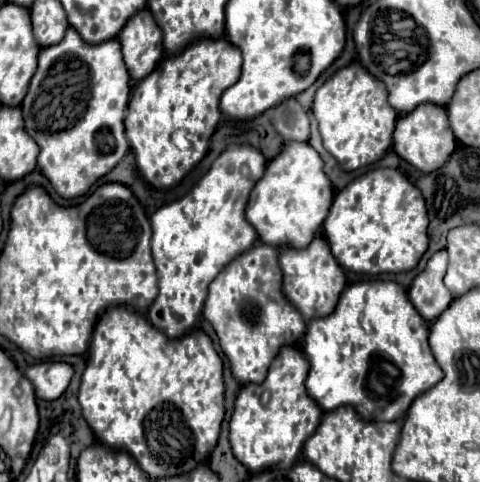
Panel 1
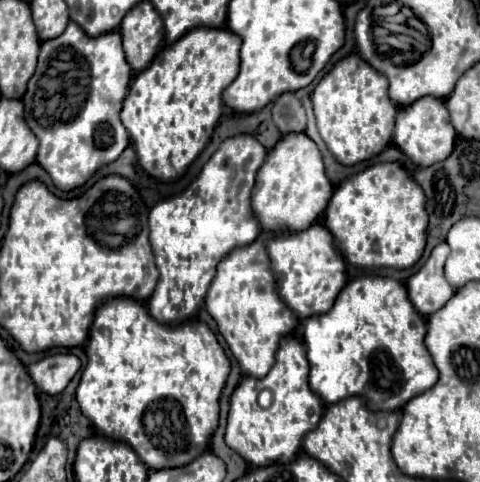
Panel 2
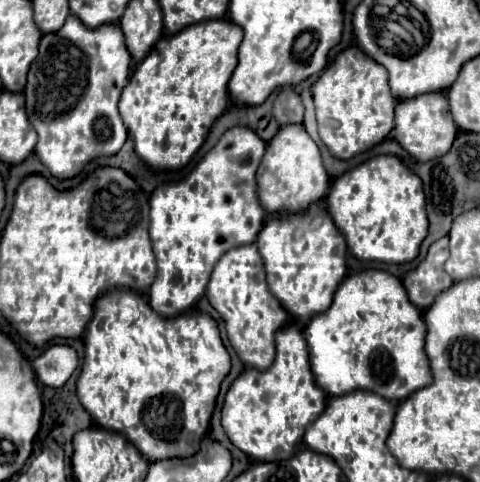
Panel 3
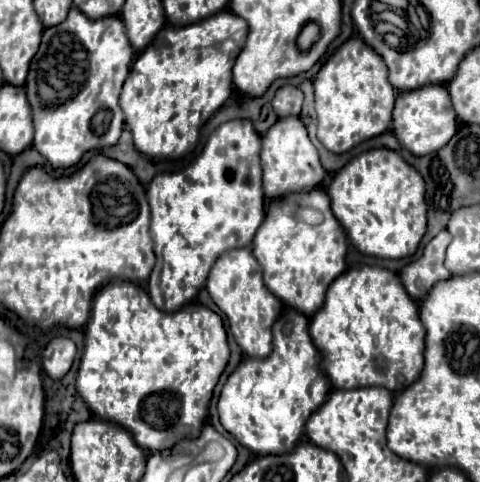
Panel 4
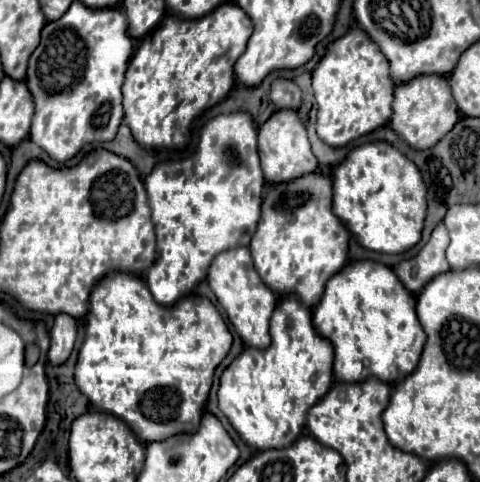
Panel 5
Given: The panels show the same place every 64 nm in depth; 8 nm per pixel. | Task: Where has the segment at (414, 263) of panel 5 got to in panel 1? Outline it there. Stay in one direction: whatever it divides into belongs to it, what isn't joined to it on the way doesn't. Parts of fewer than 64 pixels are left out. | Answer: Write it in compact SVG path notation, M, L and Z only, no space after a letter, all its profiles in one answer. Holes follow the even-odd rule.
M438 250L426 264L426 268L412 280L408 290L414 308L422 314L424 320L432 322L448 308L452 294L444 286L444 274L448 266L446 250Z

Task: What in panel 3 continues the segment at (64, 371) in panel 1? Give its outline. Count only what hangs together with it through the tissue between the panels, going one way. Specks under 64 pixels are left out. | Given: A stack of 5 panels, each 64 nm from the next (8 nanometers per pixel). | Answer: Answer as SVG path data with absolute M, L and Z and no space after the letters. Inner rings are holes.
M54 344L46 352L42 352L32 362L32 366L34 366L34 372L42 384L60 388L70 378L70 374L76 370L78 356L72 346Z

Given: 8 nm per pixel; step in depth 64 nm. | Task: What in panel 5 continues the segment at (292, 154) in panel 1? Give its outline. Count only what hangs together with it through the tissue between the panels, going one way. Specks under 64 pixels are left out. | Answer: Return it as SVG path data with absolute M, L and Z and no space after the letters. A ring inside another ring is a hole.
M290 108L284 112L274 112L262 126L258 126L258 152L268 182L286 182L318 170L318 160L310 150L306 128L300 122L296 110Z

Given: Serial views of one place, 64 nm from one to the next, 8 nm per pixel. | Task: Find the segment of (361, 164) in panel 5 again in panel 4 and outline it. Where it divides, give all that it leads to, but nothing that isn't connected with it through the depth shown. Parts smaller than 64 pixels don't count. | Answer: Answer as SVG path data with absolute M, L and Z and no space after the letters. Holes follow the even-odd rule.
M372 148L354 156L328 186L332 212L362 252L378 258L404 258L416 252L426 232L424 180L398 152Z

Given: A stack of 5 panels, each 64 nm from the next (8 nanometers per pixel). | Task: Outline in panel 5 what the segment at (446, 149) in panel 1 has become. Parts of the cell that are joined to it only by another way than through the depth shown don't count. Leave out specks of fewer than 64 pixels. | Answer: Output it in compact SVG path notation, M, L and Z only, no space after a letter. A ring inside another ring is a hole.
M416 76L416 80L408 80L408 84L396 84L392 110L390 126L400 138L418 150L432 148L460 118L446 76Z

